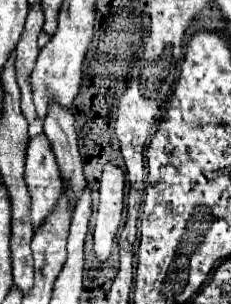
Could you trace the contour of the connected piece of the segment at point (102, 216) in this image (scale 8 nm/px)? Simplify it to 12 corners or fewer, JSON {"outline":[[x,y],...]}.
{"outline":[[104,164],[94,252],[112,252],[124,210],[124,172]]}

